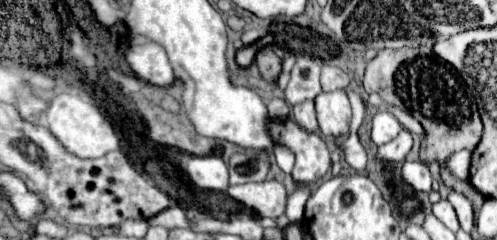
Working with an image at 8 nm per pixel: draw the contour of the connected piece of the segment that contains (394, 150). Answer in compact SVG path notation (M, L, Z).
M402 130L392 142L388 142L388 144L384 144L384 146L378 148L378 156L380 156L382 160L402 162L402 160L408 156L408 152L412 150L412 144L414 144L412 134L410 134L408 130Z

